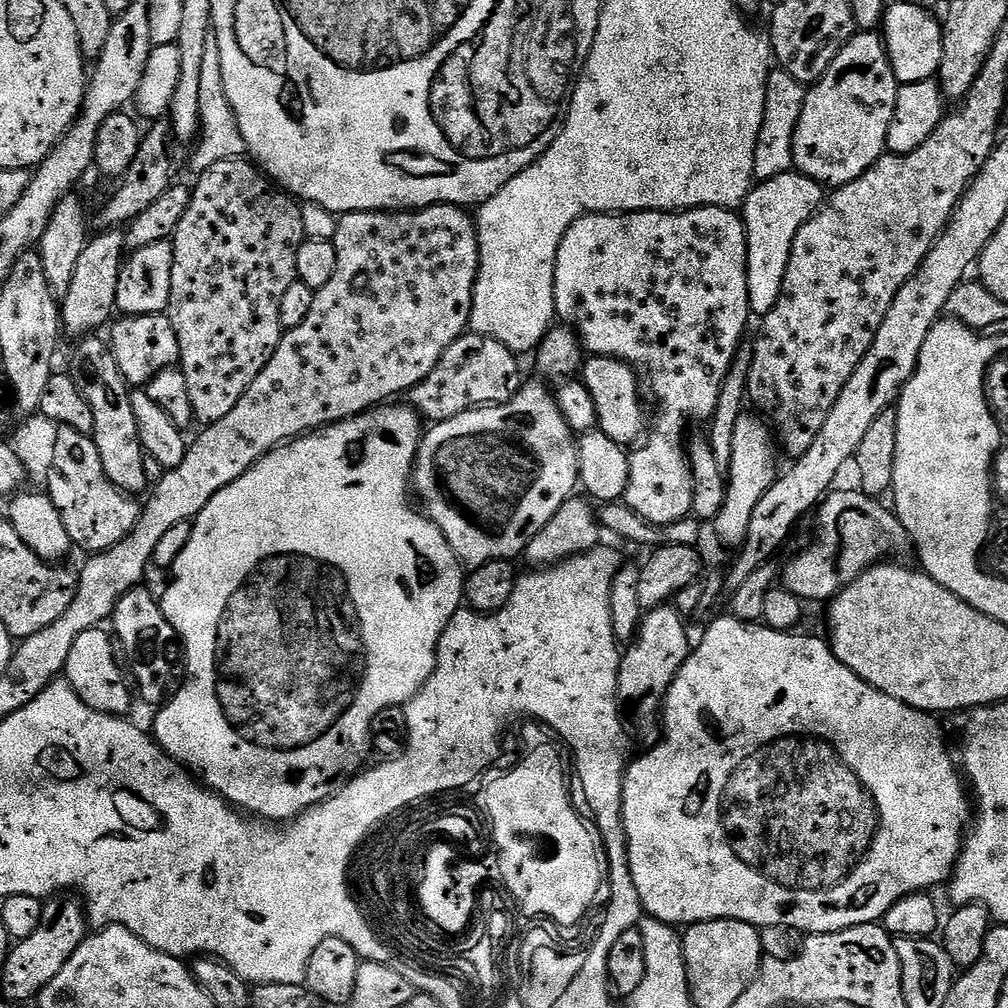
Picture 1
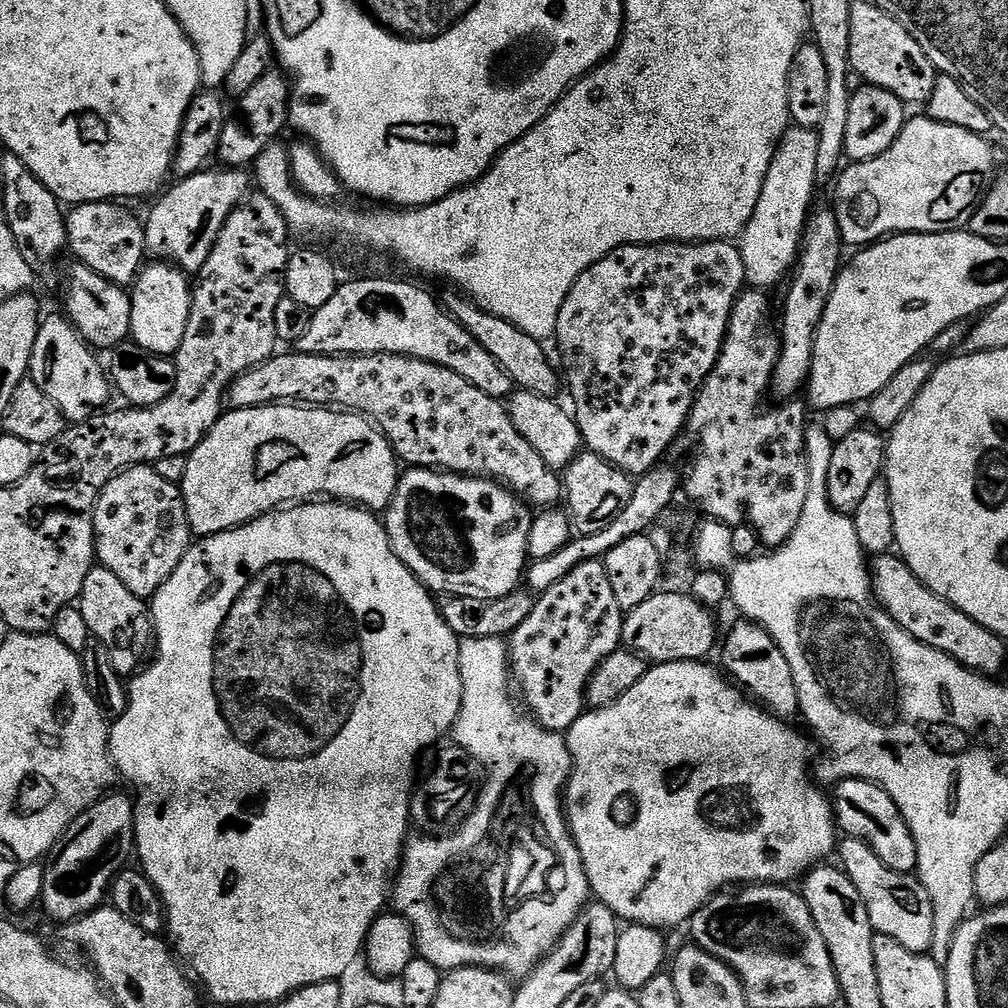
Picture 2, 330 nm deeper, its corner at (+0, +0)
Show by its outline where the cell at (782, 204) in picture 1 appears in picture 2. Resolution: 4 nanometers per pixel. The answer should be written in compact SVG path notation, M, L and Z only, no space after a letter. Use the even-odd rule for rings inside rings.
M924 114L914 117L913 120L911 117L885 152L869 160L849 163L839 173L835 181L834 211L841 241L845 245L867 246L893 234L946 232L959 225L956 223L960 219L963 221L975 209L997 171L996 156L984 140L987 139L979 132L971 132L962 126L943 124Z

